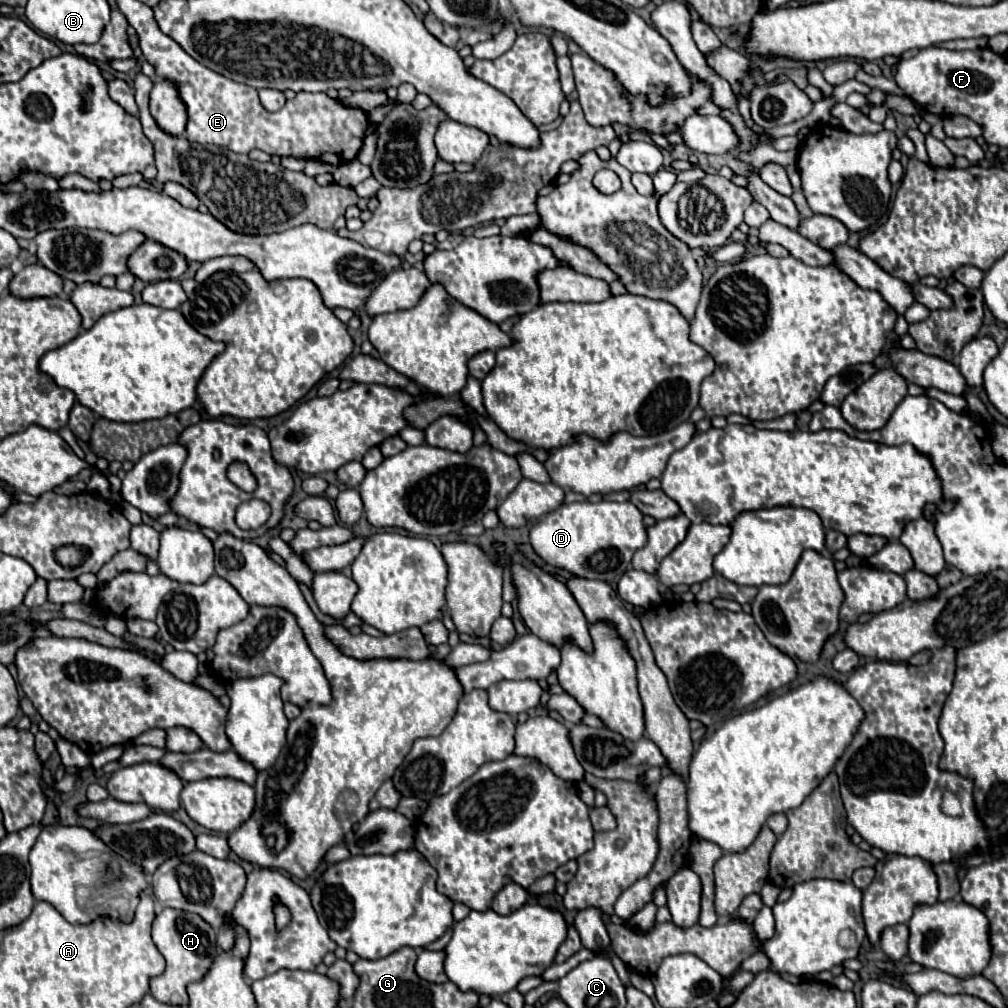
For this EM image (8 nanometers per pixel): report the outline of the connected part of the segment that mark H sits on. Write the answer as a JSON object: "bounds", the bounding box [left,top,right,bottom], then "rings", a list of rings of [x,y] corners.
{"bounds":[150,908,218,1006],"rings":[[[164,908],[160,914],[156,914],[152,924],[152,938],[158,946],[160,954],[166,958],[166,970],[162,976],[156,976],[150,980],[150,994],[164,1004],[174,1006],[186,1006],[188,1004],[188,992],[186,986],[190,982],[198,982],[210,968],[212,960],[218,954],[216,946],[216,932],[214,928],[204,922],[194,912]]]}

